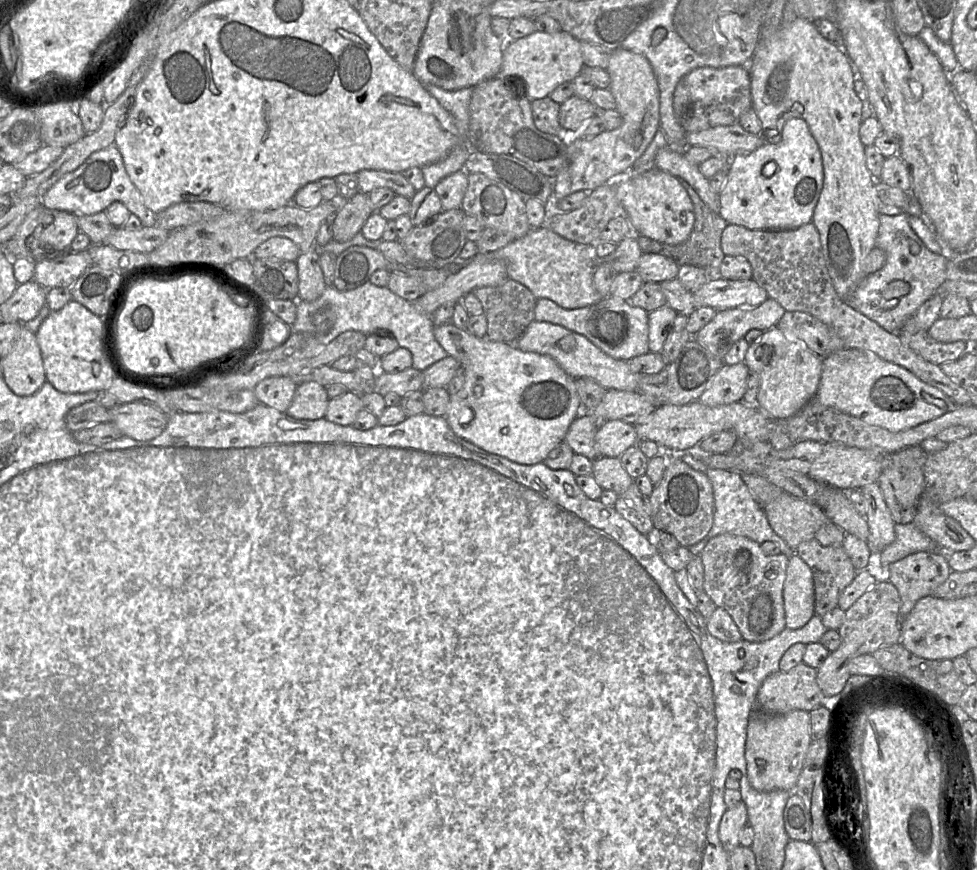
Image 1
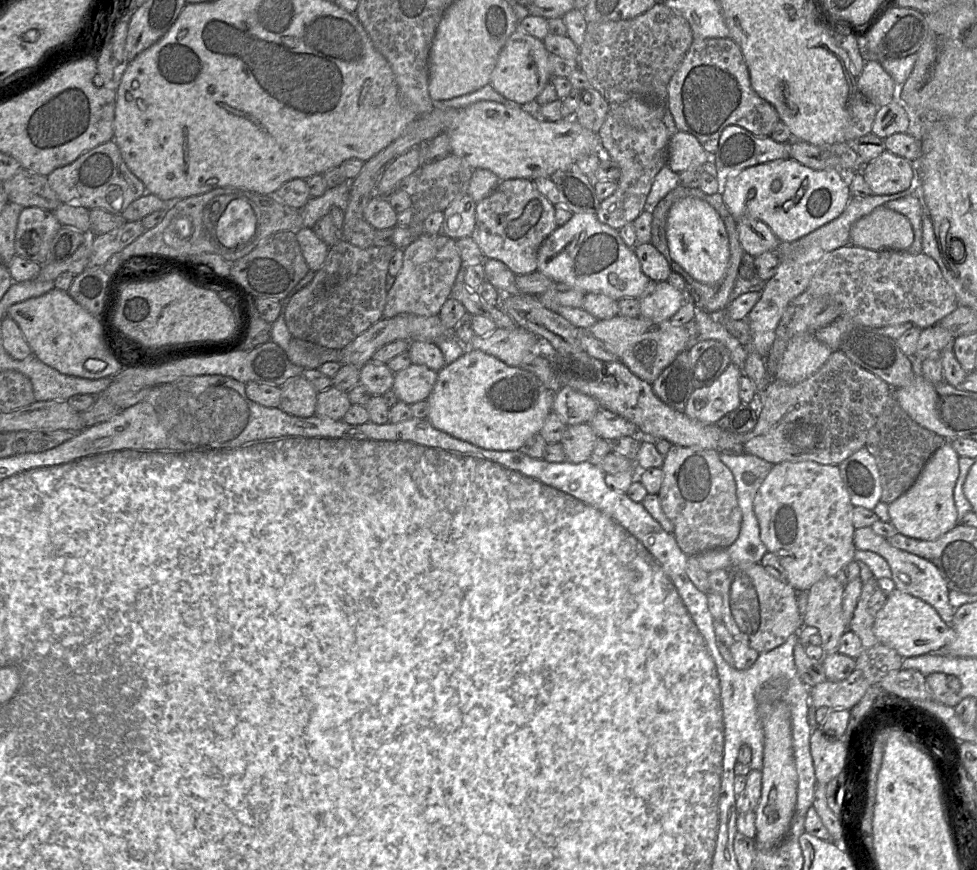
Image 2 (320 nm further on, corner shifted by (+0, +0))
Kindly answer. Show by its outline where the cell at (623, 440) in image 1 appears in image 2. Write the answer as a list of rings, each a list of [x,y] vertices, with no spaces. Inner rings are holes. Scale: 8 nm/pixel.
[[[589,423],[568,426],[560,442],[566,454],[566,461],[588,461],[599,438]]]

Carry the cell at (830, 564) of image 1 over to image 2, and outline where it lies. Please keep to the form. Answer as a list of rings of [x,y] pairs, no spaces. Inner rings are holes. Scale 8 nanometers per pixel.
[[[836,576],[826,577],[808,590],[803,623],[819,630],[825,654],[837,651],[841,636],[849,628],[843,617],[843,593],[844,586]]]

